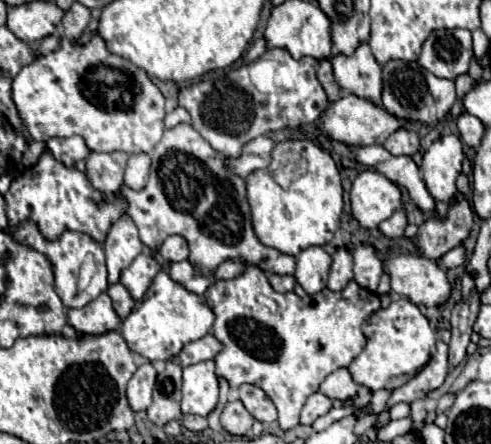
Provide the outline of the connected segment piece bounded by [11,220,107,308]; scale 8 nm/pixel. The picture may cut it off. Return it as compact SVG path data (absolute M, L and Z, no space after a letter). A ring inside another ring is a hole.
M23 220L21 224L17 224L17 226L13 228L11 236L13 236L13 240L17 240L19 244L23 244L23 246L27 246L27 248L33 248L33 250L41 252L43 256L47 256L47 260L49 260L51 266L53 266L53 274L55 274L55 292L57 292L57 296L61 298L61 302L63 302L67 308L83 308L85 304L89 304L93 298L97 298L101 292L107 290L107 266L105 266L103 244L97 242L97 240L93 240L89 234L83 234L83 232L69 232L69 230L65 230L57 240L49 240L49 238L41 236L41 230L37 228L37 224L33 224L33 220ZM87 258L89 258L89 262L93 260L95 272L89 276L89 280L81 280L81 282L79 282L79 276L81 276L81 272L83 272L83 266L85 266Z

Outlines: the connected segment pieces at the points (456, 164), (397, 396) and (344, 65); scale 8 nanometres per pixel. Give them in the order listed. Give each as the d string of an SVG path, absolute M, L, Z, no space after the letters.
M455 134L441 136L425 150L421 160L421 172L427 190L435 200L451 202L455 198L455 178L461 172L461 162L463 148L459 136Z
M439 340L437 350L431 356L429 364L425 364L425 368L419 374L415 374L407 384L393 390L391 398L387 400L387 408L391 408L397 402L411 404L419 398L423 398L427 392L439 388L445 382L445 376L447 376L447 344Z
M367 42L359 44L353 56L331 56L331 64L341 90L381 104L381 66Z

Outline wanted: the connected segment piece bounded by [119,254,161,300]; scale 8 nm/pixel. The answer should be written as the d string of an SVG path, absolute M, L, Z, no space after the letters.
M139 254L131 262L131 266L121 270L119 282L129 290L129 294L135 300L139 300L139 298L143 298L143 294L147 292L151 280L155 278L155 274L159 270L161 270L161 266L159 266L159 262L151 254Z

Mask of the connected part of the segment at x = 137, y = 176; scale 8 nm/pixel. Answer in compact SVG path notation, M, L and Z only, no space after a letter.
M147 154L131 156L125 168L125 186L133 190L145 188L147 178L149 178L149 166L151 166L151 158Z

